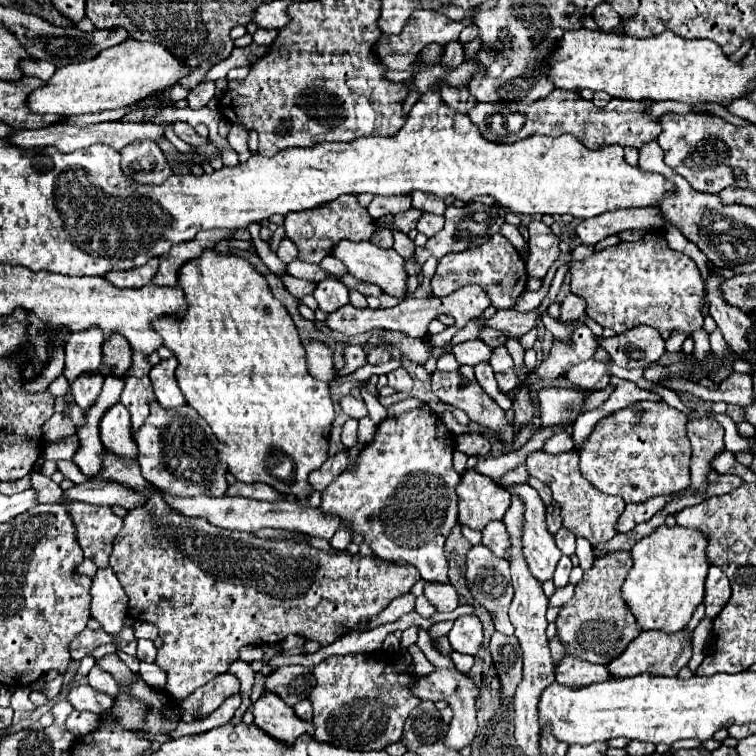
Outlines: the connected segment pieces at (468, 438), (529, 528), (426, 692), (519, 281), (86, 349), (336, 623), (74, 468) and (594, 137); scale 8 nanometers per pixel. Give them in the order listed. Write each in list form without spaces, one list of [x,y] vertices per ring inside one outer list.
[[[481,434],[455,436],[455,446],[457,446],[457,450],[465,452],[467,456],[485,456],[491,450],[489,440],[485,436],[481,436]]]
[[[497,482],[499,488],[507,490],[509,494],[515,494],[521,498],[525,504],[525,514],[523,514],[523,558],[531,570],[531,574],[545,582],[553,578],[555,566],[561,558],[561,550],[555,544],[555,538],[547,532],[545,526],[545,504],[539,498],[539,494],[529,486],[529,484],[515,484],[515,486],[503,486]]]
[[[435,670],[427,676],[415,676],[415,680],[409,684],[409,688],[415,692],[419,698],[433,698],[433,700],[445,700],[453,708],[453,720],[449,724],[449,730],[445,734],[445,742],[449,744],[451,750],[461,750],[473,742],[473,736],[477,732],[477,720],[475,720],[475,698],[479,696],[477,684],[469,678],[463,676],[457,670]]]
[[[495,234],[479,248],[443,256],[439,260],[437,272],[431,278],[431,294],[435,298],[443,298],[467,284],[477,284],[487,292],[491,306],[495,306],[497,310],[511,310],[515,308],[517,298],[525,292],[525,286],[527,286],[525,274],[527,274],[525,260],[519,256],[519,252],[511,246],[511,242],[505,236]]]
[[[91,328],[87,332],[71,334],[65,346],[65,370],[63,376],[67,378],[69,386],[75,378],[79,378],[83,372],[97,372],[99,364],[103,362],[103,334],[97,328]]]
[[[155,496],[155,500],[151,500],[151,504],[143,504],[143,508],[133,508],[131,512],[127,512],[123,516],[123,528],[119,532],[119,536],[113,542],[113,554],[109,558],[109,566],[113,566],[119,582],[125,588],[125,594],[129,598],[129,616],[135,620],[143,620],[143,622],[151,622],[159,628],[159,638],[163,640],[163,646],[157,650],[157,660],[155,664],[159,664],[163,670],[167,670],[167,686],[165,690],[177,700],[181,702],[185,696],[189,696],[195,688],[207,684],[211,678],[215,678],[217,674],[227,672],[227,664],[237,660],[237,650],[241,646],[257,646],[257,644],[279,644],[285,640],[287,634],[299,634],[305,640],[315,640],[321,646],[329,646],[331,642],[335,642],[337,638],[349,634],[349,632],[365,632],[369,630],[371,620],[389,606],[389,602],[401,594],[407,594],[411,590],[411,586],[421,580],[417,568],[413,568],[411,564],[407,566],[399,566],[393,562],[385,562],[373,556],[343,556],[343,554],[329,554],[329,552],[321,552],[309,544],[299,544],[295,540],[261,540],[255,534],[249,532],[231,532],[231,530],[223,530],[223,528],[215,528],[213,524],[207,524],[207,520],[187,520],[187,516],[179,516],[179,512],[171,512],[163,500],[159,500],[159,496]]]
[[[59,460],[59,462],[57,462],[57,468],[59,468],[59,472],[61,472],[67,480],[71,480],[71,482],[75,482],[75,484],[79,484],[79,482],[83,482],[83,480],[89,480],[85,474],[79,472],[79,466],[77,466],[75,462],[71,462],[71,460]]]
[[[555,88],[549,96],[527,104],[527,114],[521,112],[525,124],[517,132],[517,138],[527,138],[535,134],[545,134],[545,136],[573,134],[579,142],[587,144],[587,148],[601,148],[603,144],[641,148],[643,144],[657,138],[657,134],[661,132],[657,118],[647,116],[645,110],[647,106],[639,106],[637,102],[623,102],[623,100],[611,100],[605,108],[595,108],[591,100],[581,98],[577,92]]]

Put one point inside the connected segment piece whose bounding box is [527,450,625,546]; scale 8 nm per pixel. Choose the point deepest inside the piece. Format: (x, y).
(588, 513)

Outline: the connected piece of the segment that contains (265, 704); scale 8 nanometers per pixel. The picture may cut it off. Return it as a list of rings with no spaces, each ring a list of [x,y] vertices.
[[[263,692],[259,696],[259,700],[253,704],[253,716],[255,716],[255,724],[261,730],[287,744],[295,742],[301,734],[305,732],[313,734],[315,730],[311,722],[299,720],[293,708],[289,708],[281,700],[281,696],[275,696],[273,692]]]

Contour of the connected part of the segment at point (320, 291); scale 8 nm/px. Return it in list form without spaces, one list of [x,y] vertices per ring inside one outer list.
[[[327,278],[321,280],[315,290],[313,290],[315,300],[319,302],[319,308],[323,312],[335,312],[337,308],[345,306],[347,300],[347,286],[343,282],[339,282],[337,278]]]

